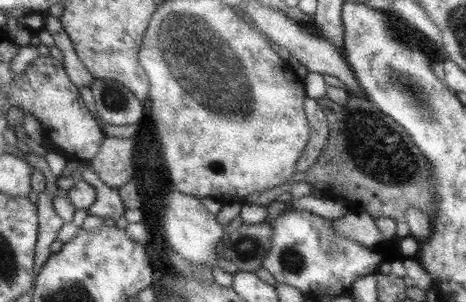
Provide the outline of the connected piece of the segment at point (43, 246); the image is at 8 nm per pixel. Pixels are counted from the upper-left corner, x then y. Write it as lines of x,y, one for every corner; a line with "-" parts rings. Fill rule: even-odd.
47,191
39,194
37,204
39,233
35,248
35,274
38,275
45,266
45,262
51,258
51,244
57,240
57,233
61,231
64,221
58,216
53,206
54,196

